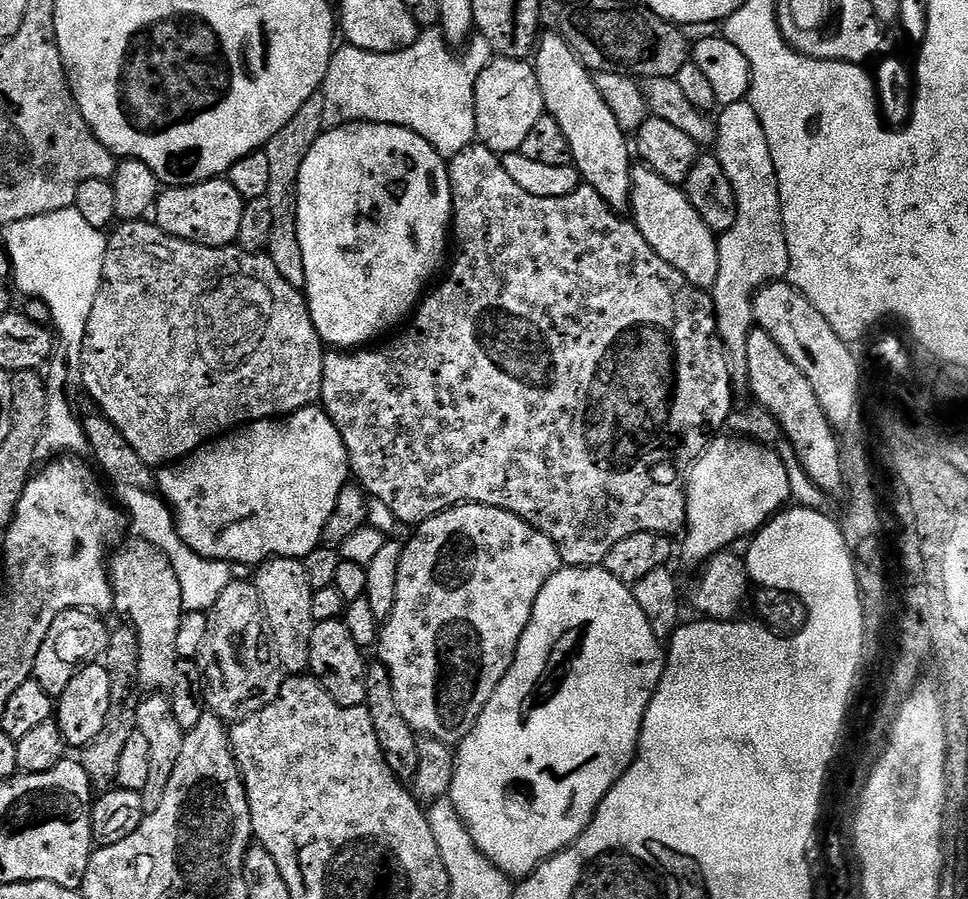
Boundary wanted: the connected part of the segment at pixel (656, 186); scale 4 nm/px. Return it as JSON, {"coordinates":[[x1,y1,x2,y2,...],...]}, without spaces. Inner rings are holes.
{"coordinates":[[643,166,632,169,630,216,652,249,695,288,711,290,718,270,718,236,702,222,698,210,677,185,666,182,654,170]]}

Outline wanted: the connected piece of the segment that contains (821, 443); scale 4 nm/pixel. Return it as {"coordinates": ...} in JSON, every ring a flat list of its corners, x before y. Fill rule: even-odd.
{"coordinates":[[753,327,746,342,747,391,756,395,755,403,770,413,778,422,783,439,794,448,801,466,810,479,825,494,838,493,845,487,840,461,840,445,837,429,826,418,818,402,818,394,810,387,806,374,786,358,782,346,766,334,766,330]]}

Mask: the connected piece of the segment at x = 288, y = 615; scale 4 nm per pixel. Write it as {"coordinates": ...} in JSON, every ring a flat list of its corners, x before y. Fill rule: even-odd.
{"coordinates":[[273,556,257,567,254,583,261,596,267,634,272,647,276,649,281,669,288,674,307,673,310,662,310,634,312,627,316,625,316,619,310,607,313,591,310,581,306,579,304,561]]}

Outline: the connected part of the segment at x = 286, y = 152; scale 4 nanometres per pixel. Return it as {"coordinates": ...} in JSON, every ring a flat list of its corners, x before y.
{"coordinates":[[323,91,315,92,304,103,302,110,270,138,266,146,270,158,270,190,266,199,274,210,274,230,270,230,270,242,266,249,266,255,278,266,278,274,290,282,290,286,303,289,306,282,306,262,302,262,302,246,298,246,298,222,296,221,296,191,298,190,298,178,302,174,302,162,306,154,318,142,324,126,324,94]]}

